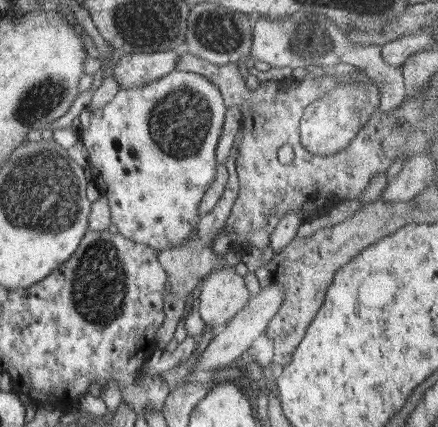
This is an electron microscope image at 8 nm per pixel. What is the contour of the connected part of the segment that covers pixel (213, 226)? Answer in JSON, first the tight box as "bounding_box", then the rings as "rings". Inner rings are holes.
{"bounding_box":[156,127,242,350],"rings":[[[241,127],[238,128],[238,134],[236,134],[236,138],[234,138],[232,152],[230,152],[230,156],[228,156],[228,160],[226,160],[225,166],[229,173],[228,182],[214,209],[204,215],[204,217],[199,218],[199,222],[196,225],[198,227],[196,235],[198,236],[194,236],[194,240],[190,240],[186,243],[185,241],[181,242],[180,245],[177,245],[176,247],[157,251],[156,258],[158,258],[163,265],[164,270],[168,275],[169,282],[168,292],[164,299],[164,313],[166,313],[166,319],[164,319],[162,327],[156,332],[156,347],[160,350],[165,349],[169,342],[174,338],[177,324],[185,311],[188,296],[191,295],[197,284],[200,283],[200,280],[203,280],[217,267],[220,267],[220,265],[232,268],[242,261],[241,254],[235,250],[235,248],[231,248],[226,251],[226,253],[220,255],[216,254],[216,251],[212,248],[212,243],[218,234],[218,229],[224,227],[227,223],[232,211],[232,206],[234,206],[234,202],[236,202],[236,198],[238,198],[239,177],[235,167],[235,159],[238,145],[240,145],[240,139],[242,139]]]}

